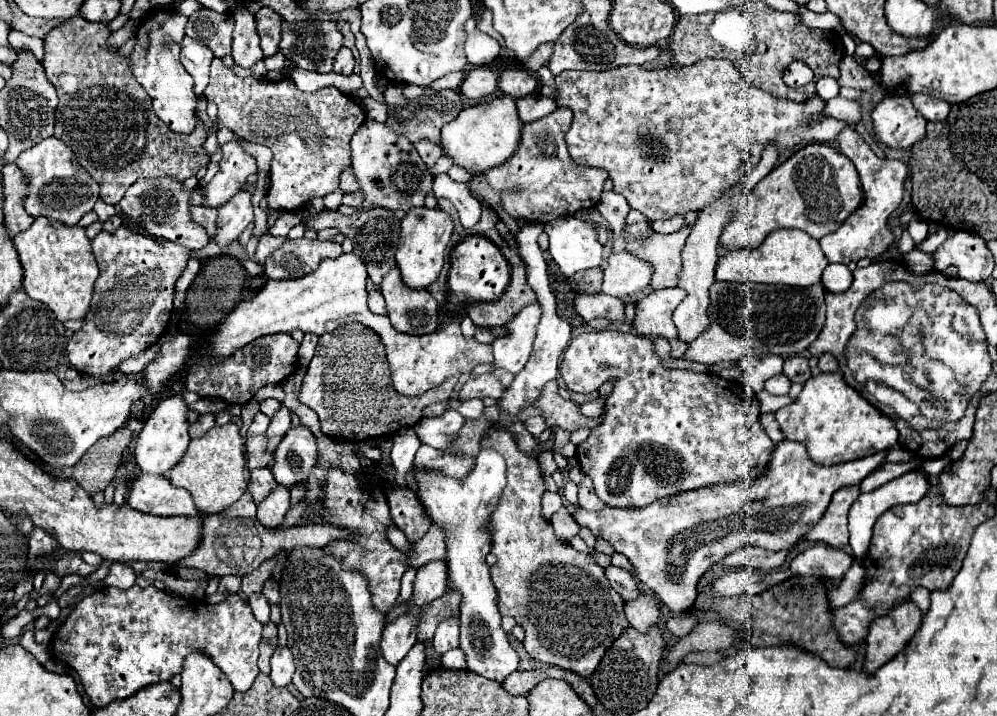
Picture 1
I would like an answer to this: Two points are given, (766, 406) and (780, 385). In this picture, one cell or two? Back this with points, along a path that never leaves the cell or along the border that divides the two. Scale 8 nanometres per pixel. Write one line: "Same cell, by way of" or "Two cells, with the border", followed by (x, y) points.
Two cells, with the border (764, 389), (767, 392), (769, 392), (769, 394), (774, 394), (775, 396), (788, 395)

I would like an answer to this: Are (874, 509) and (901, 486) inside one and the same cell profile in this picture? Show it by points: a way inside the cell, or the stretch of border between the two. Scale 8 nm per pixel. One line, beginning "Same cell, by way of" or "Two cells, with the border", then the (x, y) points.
Same cell, by way of (879, 503)

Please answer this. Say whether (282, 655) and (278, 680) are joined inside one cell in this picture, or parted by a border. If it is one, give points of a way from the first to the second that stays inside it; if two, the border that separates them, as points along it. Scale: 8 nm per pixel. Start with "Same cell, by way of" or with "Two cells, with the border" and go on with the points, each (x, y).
Same cell, by way of (276, 666)

